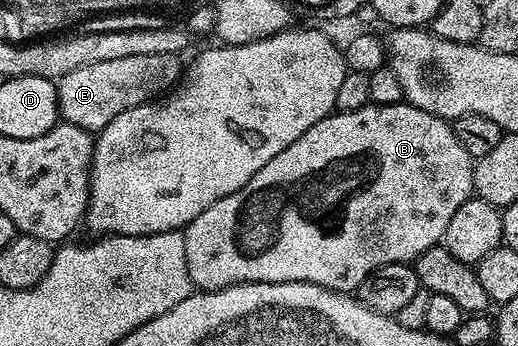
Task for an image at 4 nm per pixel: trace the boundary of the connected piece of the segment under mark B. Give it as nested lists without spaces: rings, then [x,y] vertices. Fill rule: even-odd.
[[[401,101],[394,105],[378,105],[372,103],[362,109],[353,111],[336,111],[327,115],[318,125],[310,125],[294,145],[282,149],[278,157],[270,157],[242,189],[230,193],[230,197],[222,197],[222,201],[214,201],[210,209],[202,209],[194,221],[183,228],[186,241],[186,269],[190,273],[190,281],[196,291],[217,291],[226,289],[230,285],[239,283],[289,283],[302,281],[325,287],[331,291],[355,292],[366,277],[374,274],[379,267],[391,263],[411,264],[419,255],[426,253],[426,249],[437,246],[446,233],[446,225],[450,225],[450,217],[462,209],[468,199],[473,198],[472,168],[474,161],[466,149],[454,137],[451,122],[439,119],[434,113],[426,113],[426,109],[418,109],[412,103]]]

